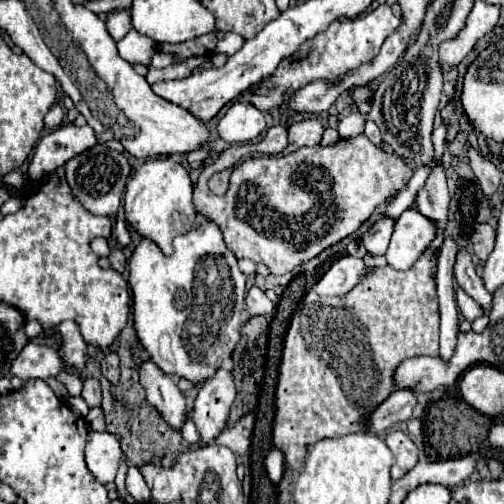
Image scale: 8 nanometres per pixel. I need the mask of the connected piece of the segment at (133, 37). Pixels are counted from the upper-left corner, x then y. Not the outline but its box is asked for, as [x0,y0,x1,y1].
[116,30,156,66]

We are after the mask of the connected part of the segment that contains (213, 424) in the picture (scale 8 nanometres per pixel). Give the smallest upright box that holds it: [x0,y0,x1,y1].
[192,370,236,444]

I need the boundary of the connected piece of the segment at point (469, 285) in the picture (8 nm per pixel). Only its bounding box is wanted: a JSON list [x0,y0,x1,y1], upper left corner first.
[454,248,492,310]

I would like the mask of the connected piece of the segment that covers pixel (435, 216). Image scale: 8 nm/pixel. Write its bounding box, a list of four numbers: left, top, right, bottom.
[418,164,448,260]

